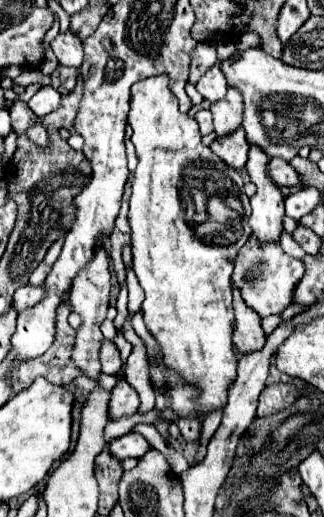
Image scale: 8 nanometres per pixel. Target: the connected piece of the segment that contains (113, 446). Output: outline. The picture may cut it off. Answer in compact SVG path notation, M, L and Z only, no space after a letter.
M129 432L129 434L121 436L121 438L111 440L109 446L107 446L107 450L117 460L125 460L125 458L131 458L131 456L133 458L141 458L149 450L149 442L141 434Z

